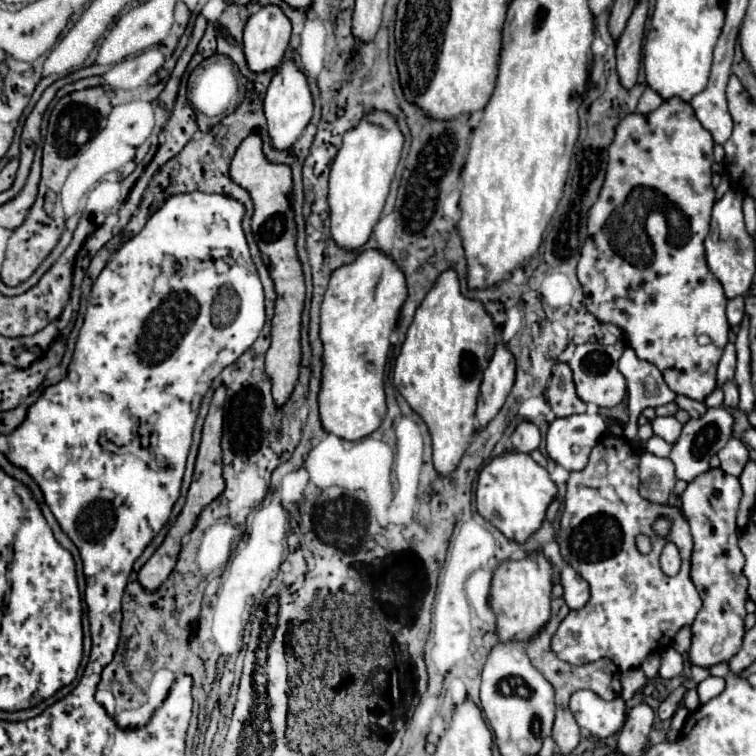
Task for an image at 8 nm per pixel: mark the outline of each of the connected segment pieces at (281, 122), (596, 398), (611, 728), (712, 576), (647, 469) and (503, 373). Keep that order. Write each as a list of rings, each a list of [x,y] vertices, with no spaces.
[[[292,59],[284,61],[278,67],[276,75],[272,77],[266,99],[264,99],[264,115],[268,119],[268,133],[276,149],[290,147],[302,135],[302,131],[312,119],[312,109],[314,109],[314,103],[312,103],[312,93],[310,93],[306,75],[296,67]]]
[[[618,341],[614,345],[602,345],[602,343],[584,343],[576,345],[574,357],[570,359],[570,369],[574,373],[574,385],[576,393],[584,403],[596,403],[598,407],[614,407],[618,405],[626,395],[626,381],[622,373],[618,371],[618,359],[624,351],[624,343]]]
[[[580,689],[580,691],[576,691],[570,697],[570,711],[572,711],[576,723],[580,727],[586,727],[590,731],[590,735],[592,735],[594,741],[604,741],[610,735],[618,733],[624,727],[624,721],[626,721],[626,703],[624,703],[622,697],[606,701],[606,699],[602,699],[600,695],[596,695],[590,689]]]
[[[708,469],[688,483],[682,493],[682,511],[690,523],[694,537],[692,569],[690,577],[702,597],[702,609],[692,623],[690,661],[700,667],[712,667],[720,661],[728,661],[744,639],[744,619],[748,601],[748,579],[744,575],[744,555],[738,547],[736,513],[742,497],[738,477],[724,473],[722,469]]]
[[[652,453],[640,455],[640,495],[650,501],[666,503],[676,483],[676,469],[670,459]]]
[[[496,343],[494,357],[484,371],[482,387],[480,387],[480,399],[478,399],[478,409],[476,409],[476,419],[478,425],[484,427],[488,419],[492,419],[500,407],[504,405],[512,383],[514,383],[514,373],[516,373],[516,359],[506,347],[506,343]]]

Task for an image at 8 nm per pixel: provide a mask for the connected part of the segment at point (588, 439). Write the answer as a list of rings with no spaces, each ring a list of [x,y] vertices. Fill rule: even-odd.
[[[582,413],[558,417],[550,423],[546,435],[548,455],[568,471],[580,471],[588,463],[588,455],[608,425],[600,413]]]

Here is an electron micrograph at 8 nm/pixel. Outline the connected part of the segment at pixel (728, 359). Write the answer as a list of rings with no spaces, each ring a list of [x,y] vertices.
[[[728,343],[724,349],[724,355],[718,363],[718,387],[724,381],[734,379],[734,369],[736,369],[736,347],[734,347],[734,343]]]

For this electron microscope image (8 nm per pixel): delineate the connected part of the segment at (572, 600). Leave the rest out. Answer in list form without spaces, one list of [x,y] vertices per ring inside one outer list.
[[[570,565],[562,569],[562,587],[564,587],[564,601],[568,603],[570,609],[580,609],[586,605],[590,597],[588,583]]]

